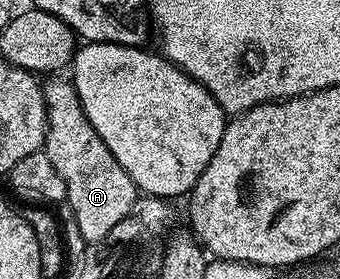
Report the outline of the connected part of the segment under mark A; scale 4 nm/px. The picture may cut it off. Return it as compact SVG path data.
M50 77L45 80L42 96L46 106L46 146L44 148L48 161L52 161L56 173L64 177L66 186L66 203L76 217L76 225L80 225L80 234L87 245L98 243L132 209L132 205L140 197L140 192L132 177L124 173L120 161L112 157L112 149L100 141L96 129L92 129L92 121L84 113L80 105L80 97L76 93L73 82L69 78Z

